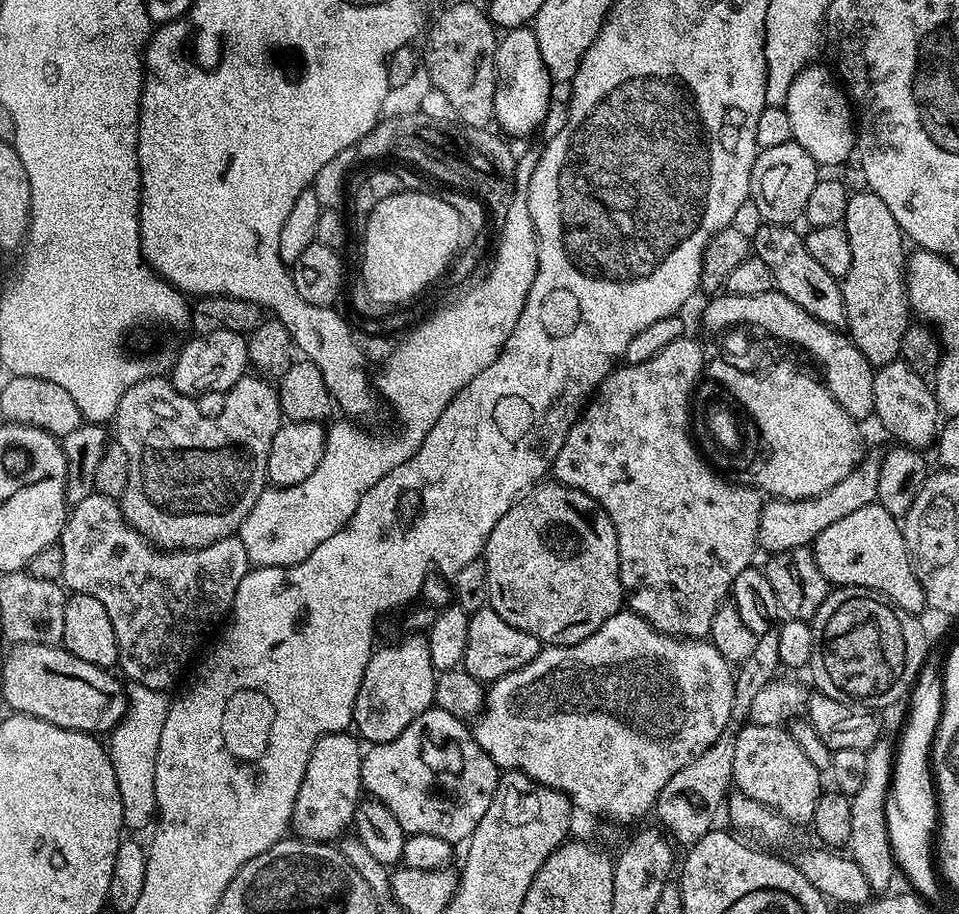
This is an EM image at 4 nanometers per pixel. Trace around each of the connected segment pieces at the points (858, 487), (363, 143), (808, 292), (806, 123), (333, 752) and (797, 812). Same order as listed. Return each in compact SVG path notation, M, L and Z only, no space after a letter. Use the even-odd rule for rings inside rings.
M872 450L865 451L864 457L856 464L854 470L850 470L850 474L846 474L846 478L842 478L842 482L838 482L830 490L826 490L817 496L811 496L805 500L777 500L769 499L767 503L760 509L760 525L758 526L758 541L761 549L765 548L765 553L785 552L791 548L803 548L811 545L818 534L822 534L822 530L826 530L826 526L838 522L841 518L847 518L849 514L854 514L854 510L862 510L862 506L870 506L877 503L879 468L881 464L881 453Z
M420 111L412 115L383 117L381 121L374 126L374 130L364 135L363 138L359 140L355 149L359 159L372 160L368 162L374 162L377 161L374 159L384 156L400 158L406 163L436 178L438 181L448 184L447 187L451 189L463 190L476 195L489 212L491 219L493 216L495 220L494 224L498 226L504 224L510 202L512 201L513 191L511 177L502 176L493 170L490 171L490 161L486 159L482 153L474 149L468 149L464 146L460 148L457 140L452 138L449 133L450 131L452 131L450 125L442 119L427 117L426 114L422 114Z
M764 222L759 226L761 228L756 233L754 231L751 233L750 248L758 258L762 258L762 262L766 262L766 267L772 275L775 291L781 292L786 298L790 298L790 302L802 306L802 310L806 310L806 314L818 318L818 322L826 322L831 328L837 330L843 329L845 327L846 306L842 298L842 287L838 283L837 277L826 274L826 269L813 258L810 250L806 250L804 236L801 233L796 233L797 229L787 224L769 224Z
M820 62L809 64L801 70L798 78L794 78L786 94L786 102L782 105L786 114L790 114L793 140L802 146L802 150L806 150L806 154L810 154L810 158L814 158L818 166L846 163L848 155L853 155L858 135L853 105L842 91L837 77L829 69L828 72Z
M348 732L326 734L316 743L310 754L310 762L306 762L306 774L302 778L302 786L298 786L298 798L292 811L290 824L294 832L296 828L297 837L332 842L353 827L356 808L362 799L361 759L361 741Z
M751 722L745 723L745 725L741 732L735 733L734 766L732 767L735 787L743 795L754 798L756 802L762 802L768 808L774 809L780 816L785 816L793 825L807 825L811 821L814 806L822 791L821 769L816 768L814 762L810 762L810 758L806 758L806 754L802 754L801 747L791 738L787 727L781 725L762 726Z

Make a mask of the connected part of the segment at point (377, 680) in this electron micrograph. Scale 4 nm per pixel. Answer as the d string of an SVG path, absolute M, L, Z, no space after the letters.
M408 634L397 644L377 647L368 659L366 674L362 674L362 686L358 686L358 698L354 702L352 722L359 739L373 745L398 738L414 718L433 707L437 675L436 667L430 662L427 635Z

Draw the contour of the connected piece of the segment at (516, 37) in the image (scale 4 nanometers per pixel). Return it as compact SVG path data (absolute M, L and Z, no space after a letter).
M528 26L507 29L496 45L494 120L497 125L500 123L499 131L508 138L530 135L548 116L552 87L554 81L546 62L542 62L542 50L538 50L535 31Z

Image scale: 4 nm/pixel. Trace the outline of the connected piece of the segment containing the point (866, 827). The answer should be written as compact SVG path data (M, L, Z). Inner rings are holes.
M887 738L875 740L866 750L866 778L862 786L850 797L850 838L846 845L852 860L862 870L873 893L889 891L888 883L898 876L895 856L892 853L890 833L887 830L886 804L891 790L894 744Z

